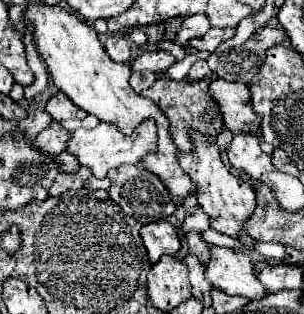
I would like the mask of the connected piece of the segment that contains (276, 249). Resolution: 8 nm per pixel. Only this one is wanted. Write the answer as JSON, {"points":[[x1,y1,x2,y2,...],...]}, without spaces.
{"points":[[255,242,253,252,257,252,263,258,285,258,283,244,275,244,275,242]]}

